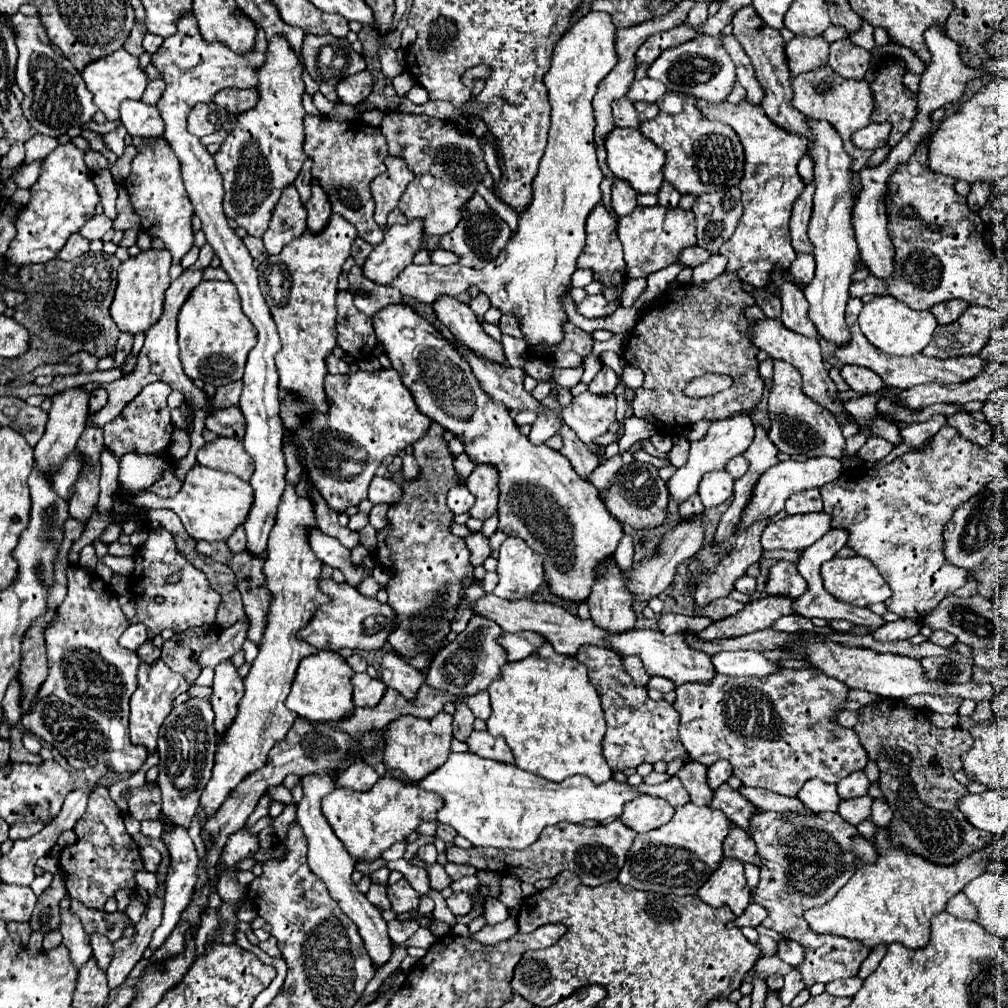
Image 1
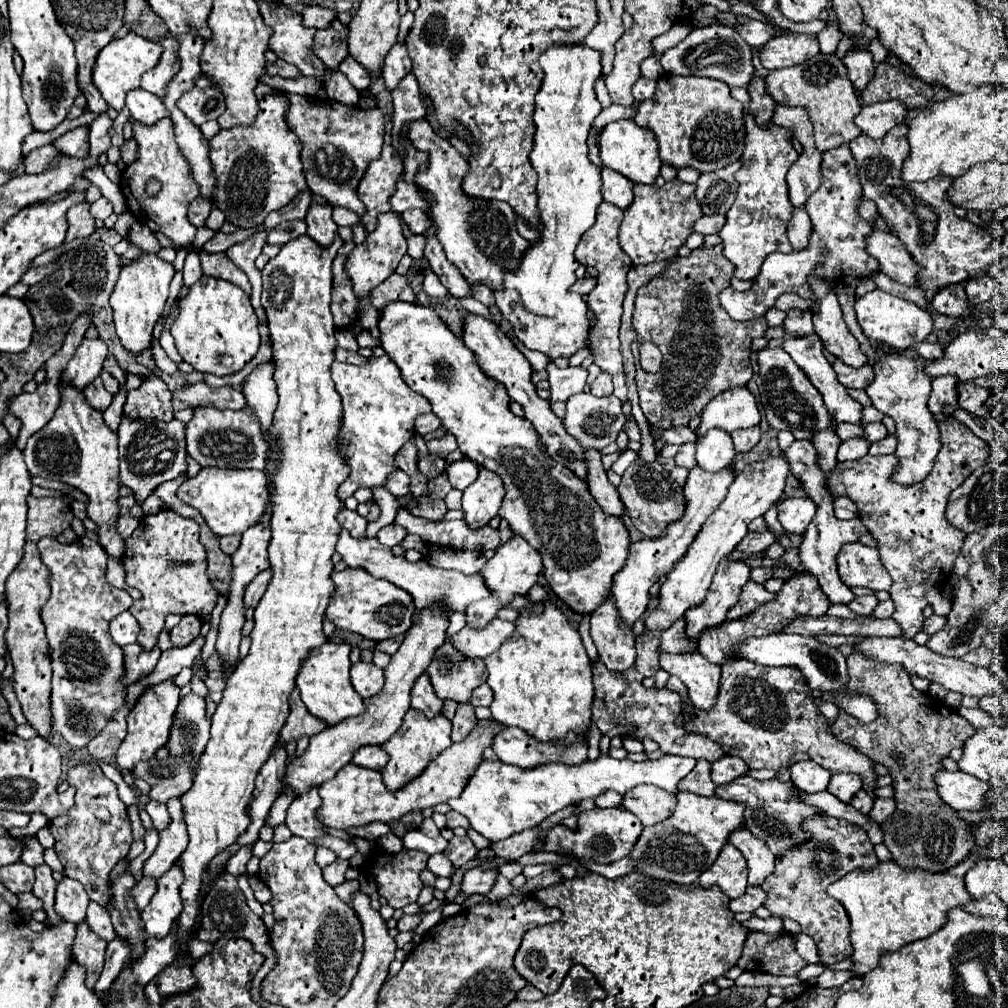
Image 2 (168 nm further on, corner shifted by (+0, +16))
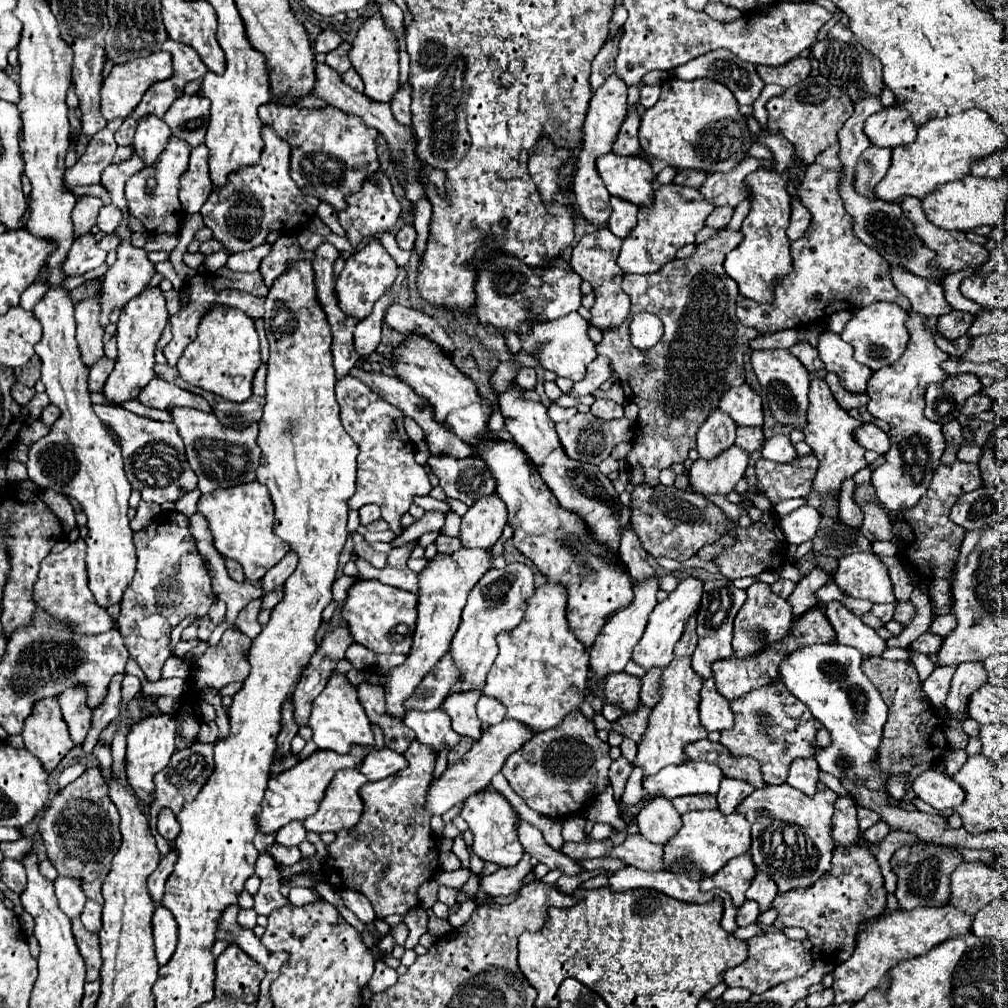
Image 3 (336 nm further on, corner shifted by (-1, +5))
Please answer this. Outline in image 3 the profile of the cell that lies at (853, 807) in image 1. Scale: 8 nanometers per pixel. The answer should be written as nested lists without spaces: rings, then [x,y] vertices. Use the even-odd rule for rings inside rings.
[[[857,807],[857,821],[861,831],[867,831],[871,825],[875,825],[877,821],[881,821],[879,813],[875,813],[873,809],[865,809],[865,807]]]

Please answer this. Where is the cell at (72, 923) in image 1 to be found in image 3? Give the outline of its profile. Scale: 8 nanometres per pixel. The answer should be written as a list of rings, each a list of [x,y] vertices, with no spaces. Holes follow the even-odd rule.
[[[57,877],[55,879],[55,895],[59,899],[59,907],[67,917],[79,917],[83,911],[83,905],[87,901],[81,881],[75,877]]]

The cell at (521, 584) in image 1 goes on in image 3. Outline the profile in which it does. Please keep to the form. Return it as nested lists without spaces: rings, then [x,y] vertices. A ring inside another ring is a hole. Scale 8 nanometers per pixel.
[[[509,563],[505,569],[491,569],[471,591],[469,601],[463,609],[461,625],[451,641],[449,653],[459,669],[459,681],[449,691],[451,693],[463,693],[471,689],[483,689],[485,677],[495,661],[497,655],[497,635],[513,629],[527,609],[529,597],[535,593],[533,585],[533,571],[523,563]]]

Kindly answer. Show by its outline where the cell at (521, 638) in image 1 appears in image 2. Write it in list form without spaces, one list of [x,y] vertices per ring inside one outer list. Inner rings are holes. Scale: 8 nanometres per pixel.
[[[494,618],[486,628],[462,628],[450,640],[466,658],[486,658],[488,654],[496,652],[504,640],[508,640],[514,632],[516,624]]]

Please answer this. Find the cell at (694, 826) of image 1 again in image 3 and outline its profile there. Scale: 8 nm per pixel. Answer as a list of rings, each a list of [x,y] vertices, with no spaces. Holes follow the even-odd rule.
[[[719,809],[715,811],[691,811],[683,815],[681,831],[663,847],[665,861],[671,865],[671,873],[689,875],[693,881],[701,881],[703,877],[715,875],[723,869],[733,857],[747,853],[751,847],[751,825],[747,823],[743,813],[723,815]]]

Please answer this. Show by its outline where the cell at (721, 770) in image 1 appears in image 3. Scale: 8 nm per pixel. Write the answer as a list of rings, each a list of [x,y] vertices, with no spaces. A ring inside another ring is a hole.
[[[725,777],[721,781],[721,787],[719,787],[719,793],[717,793],[717,803],[719,803],[719,811],[723,815],[731,815],[735,813],[737,805],[753,793],[753,787],[745,781],[739,781],[739,779],[729,779]]]

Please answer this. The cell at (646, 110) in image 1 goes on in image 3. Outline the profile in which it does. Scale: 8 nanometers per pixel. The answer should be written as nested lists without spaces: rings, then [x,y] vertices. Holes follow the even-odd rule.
[[[643,85],[641,87],[641,105],[649,109],[659,99],[659,85]]]

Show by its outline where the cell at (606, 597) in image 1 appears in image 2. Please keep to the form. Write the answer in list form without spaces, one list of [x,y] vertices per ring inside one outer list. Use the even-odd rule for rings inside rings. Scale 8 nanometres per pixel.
[[[614,596],[608,598],[592,612],[590,620],[592,640],[598,648],[600,660],[616,672],[622,672],[634,666],[636,648],[634,648],[634,630],[620,626],[620,612],[616,610]]]

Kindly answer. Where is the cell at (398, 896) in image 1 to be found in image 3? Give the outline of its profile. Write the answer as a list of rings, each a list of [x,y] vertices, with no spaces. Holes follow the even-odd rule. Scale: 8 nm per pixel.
[[[413,741],[405,751],[405,759],[409,761],[407,769],[401,769],[383,781],[365,783],[359,789],[365,805],[361,821],[349,831],[337,833],[337,839],[327,847],[329,855],[323,863],[325,881],[337,889],[363,893],[371,901],[377,917],[393,913],[405,915],[409,909],[417,907],[417,889],[433,879],[439,869],[439,851],[429,827],[433,815],[423,811],[437,757],[431,753],[431,747]]]

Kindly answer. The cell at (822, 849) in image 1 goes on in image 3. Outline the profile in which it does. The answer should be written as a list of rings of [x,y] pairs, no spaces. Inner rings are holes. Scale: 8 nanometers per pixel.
[[[835,847],[833,851],[833,869],[823,875],[809,889],[793,889],[787,895],[777,895],[773,909],[779,911],[775,927],[801,927],[807,931],[807,937],[815,947],[821,949],[821,955],[835,959],[841,953],[841,963],[853,955],[855,935],[861,921],[881,915],[885,909],[885,887],[881,869],[867,847]]]

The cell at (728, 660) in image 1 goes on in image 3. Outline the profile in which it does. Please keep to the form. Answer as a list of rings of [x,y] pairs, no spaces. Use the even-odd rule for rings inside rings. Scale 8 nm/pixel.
[[[809,645],[787,655],[779,665],[779,673],[787,689],[801,699],[813,717],[831,733],[831,743],[815,755],[819,769],[839,781],[857,779],[871,791],[881,791],[887,787],[889,775],[877,769],[875,761],[887,721],[887,705],[877,687],[861,671],[861,661],[863,655],[847,645]]]

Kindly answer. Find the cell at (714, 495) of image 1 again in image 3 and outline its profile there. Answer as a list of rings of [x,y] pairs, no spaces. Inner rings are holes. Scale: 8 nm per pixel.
[[[719,409],[711,411],[707,421],[697,431],[699,457],[713,459],[721,451],[729,449],[735,443],[735,429],[737,429],[737,425],[727,413],[723,413]]]

